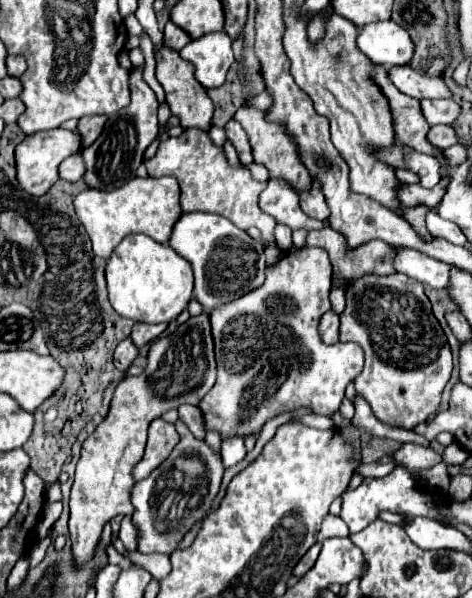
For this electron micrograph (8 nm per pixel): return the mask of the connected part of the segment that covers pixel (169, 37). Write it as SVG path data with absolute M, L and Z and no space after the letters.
M168 22L164 28L164 44L174 48L174 50L182 50L188 42L190 42L190 34L186 30L182 30L180 26L176 26L174 22Z

